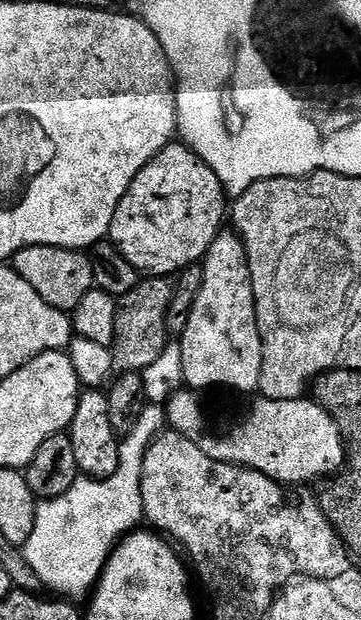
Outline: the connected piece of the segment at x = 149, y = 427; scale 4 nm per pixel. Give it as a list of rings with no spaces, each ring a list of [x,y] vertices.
[[[146,404],[139,423],[121,441],[119,467],[115,475],[101,481],[85,479],[80,482],[81,502],[77,505],[76,488],[37,506],[35,531],[23,546],[25,562],[35,571],[42,586],[54,589],[65,599],[88,598],[101,579],[109,555],[121,538],[134,532],[143,521],[143,459],[149,446],[166,428],[167,418],[160,404]]]

